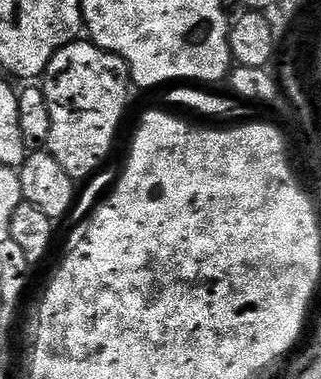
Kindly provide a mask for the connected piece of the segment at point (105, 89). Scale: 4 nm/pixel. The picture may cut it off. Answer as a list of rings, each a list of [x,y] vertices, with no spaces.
[[[79,38],[61,48],[48,62],[40,77],[40,87],[52,117],[52,134],[48,134],[45,151],[60,162],[61,168],[76,182],[86,180],[106,160],[114,148],[126,99],[132,81],[130,67],[116,54],[96,46],[89,39]]]

